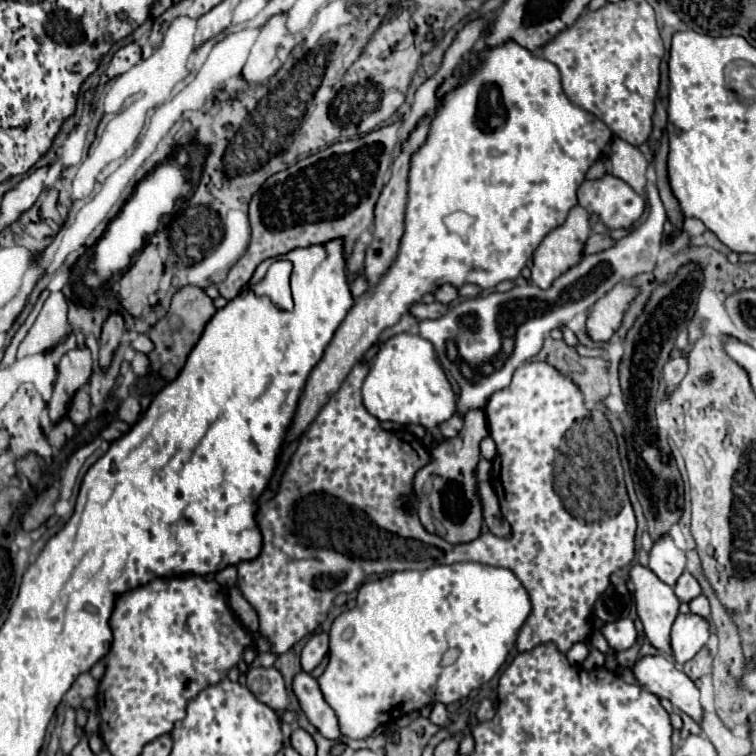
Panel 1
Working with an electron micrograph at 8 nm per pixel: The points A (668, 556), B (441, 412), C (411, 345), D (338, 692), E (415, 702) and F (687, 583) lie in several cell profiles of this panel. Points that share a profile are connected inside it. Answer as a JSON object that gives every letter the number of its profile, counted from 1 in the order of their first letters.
{"A":1,"B":2,"C":2,"D":3,"E":3,"F":4}

